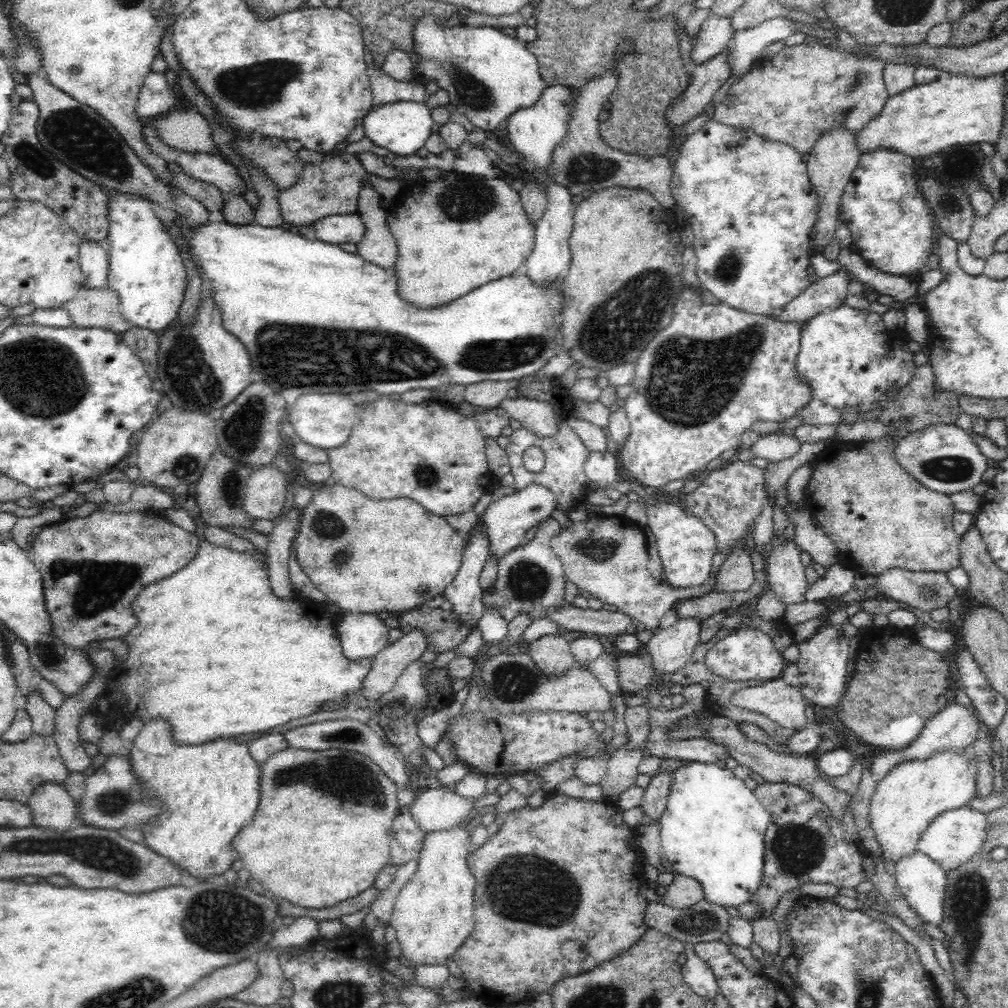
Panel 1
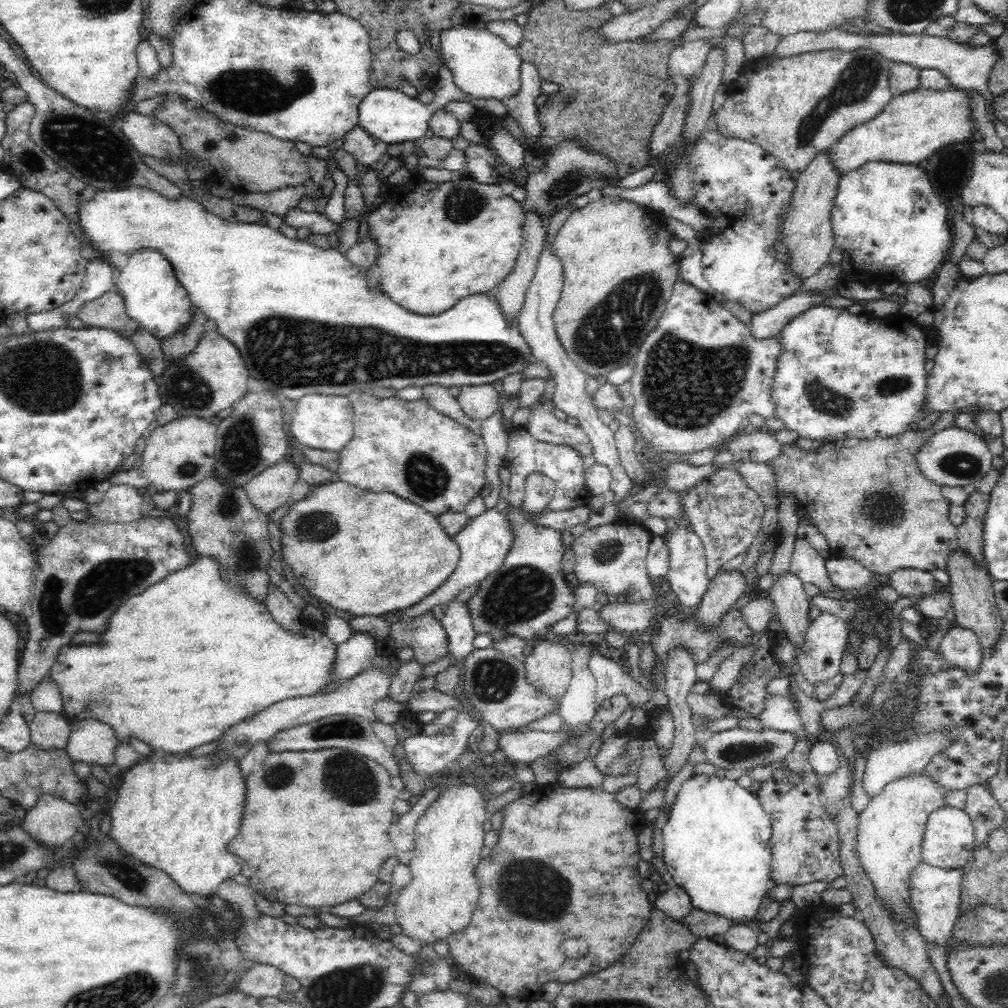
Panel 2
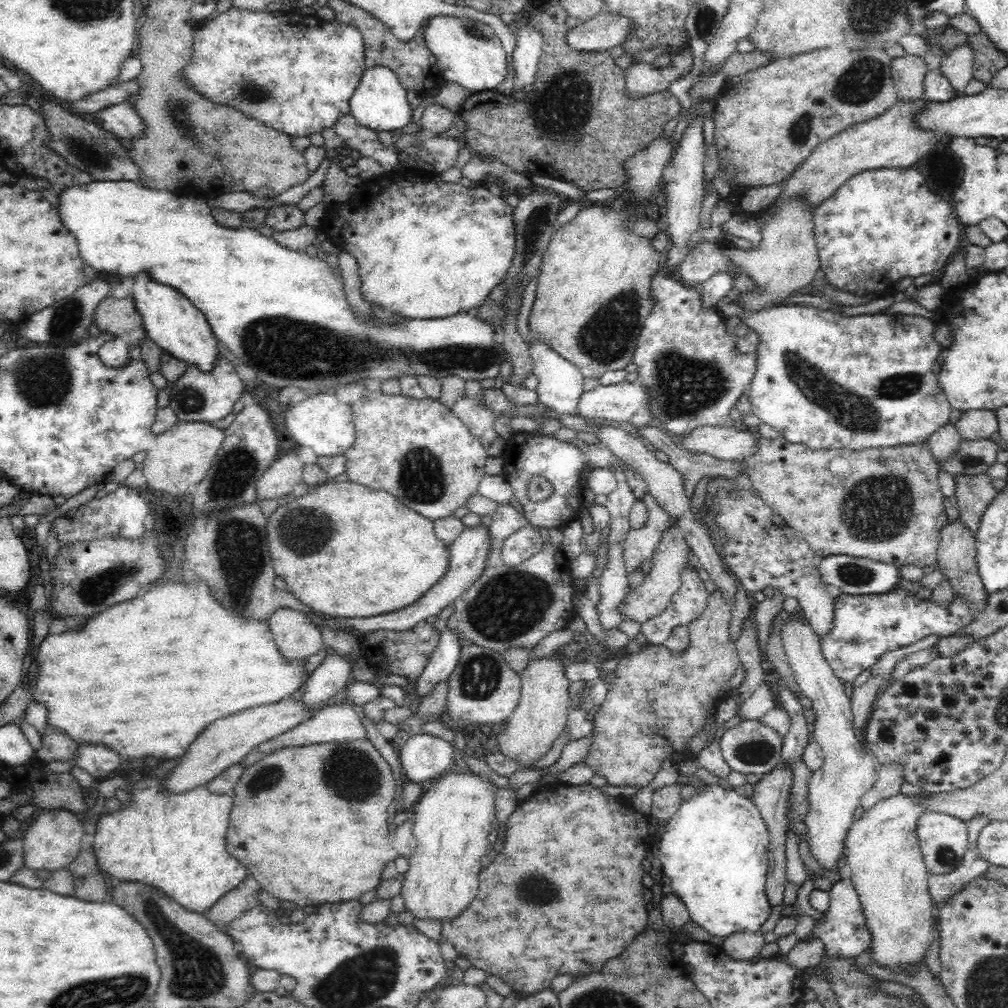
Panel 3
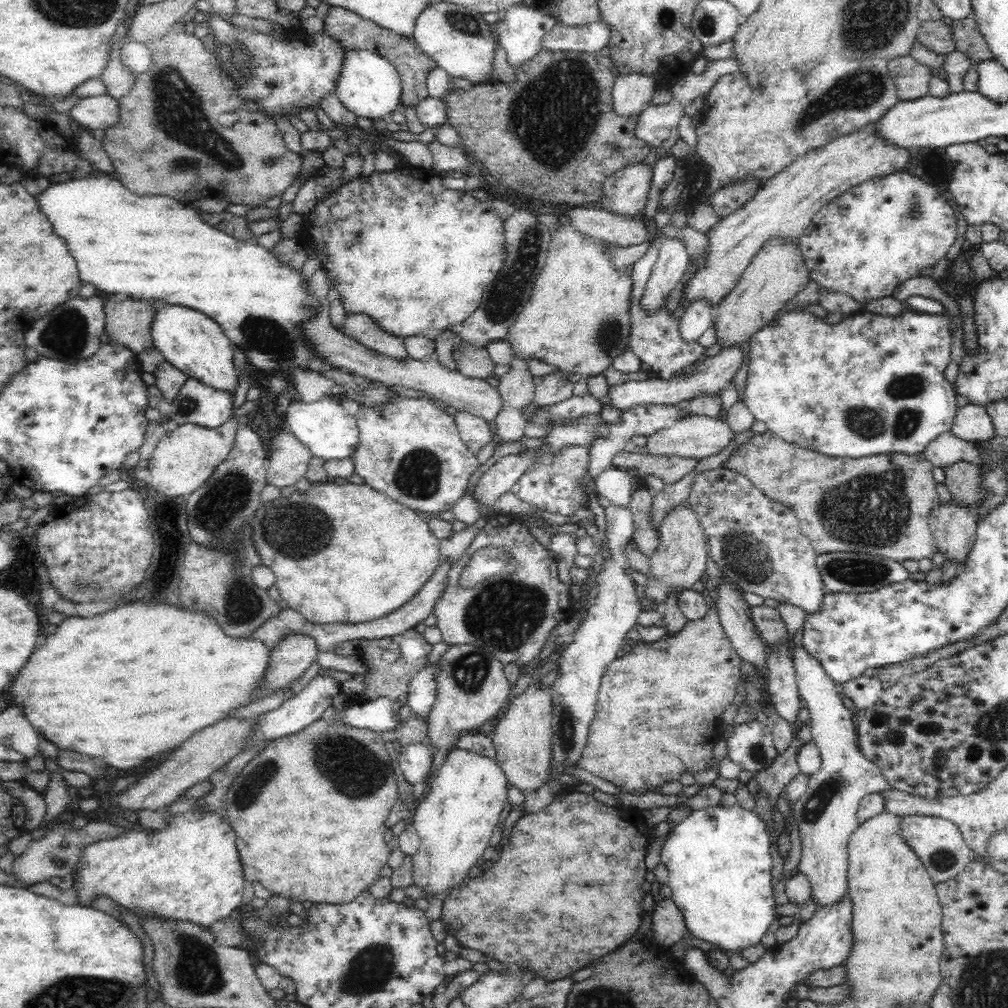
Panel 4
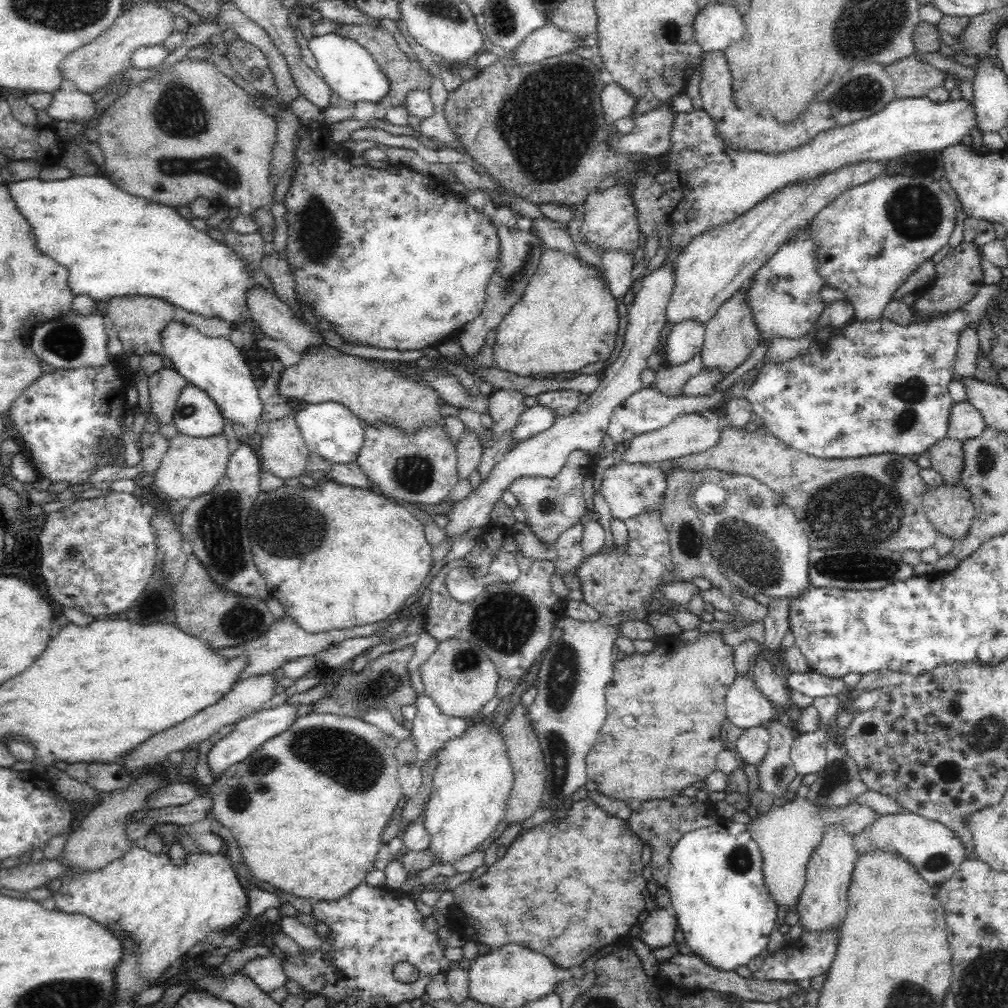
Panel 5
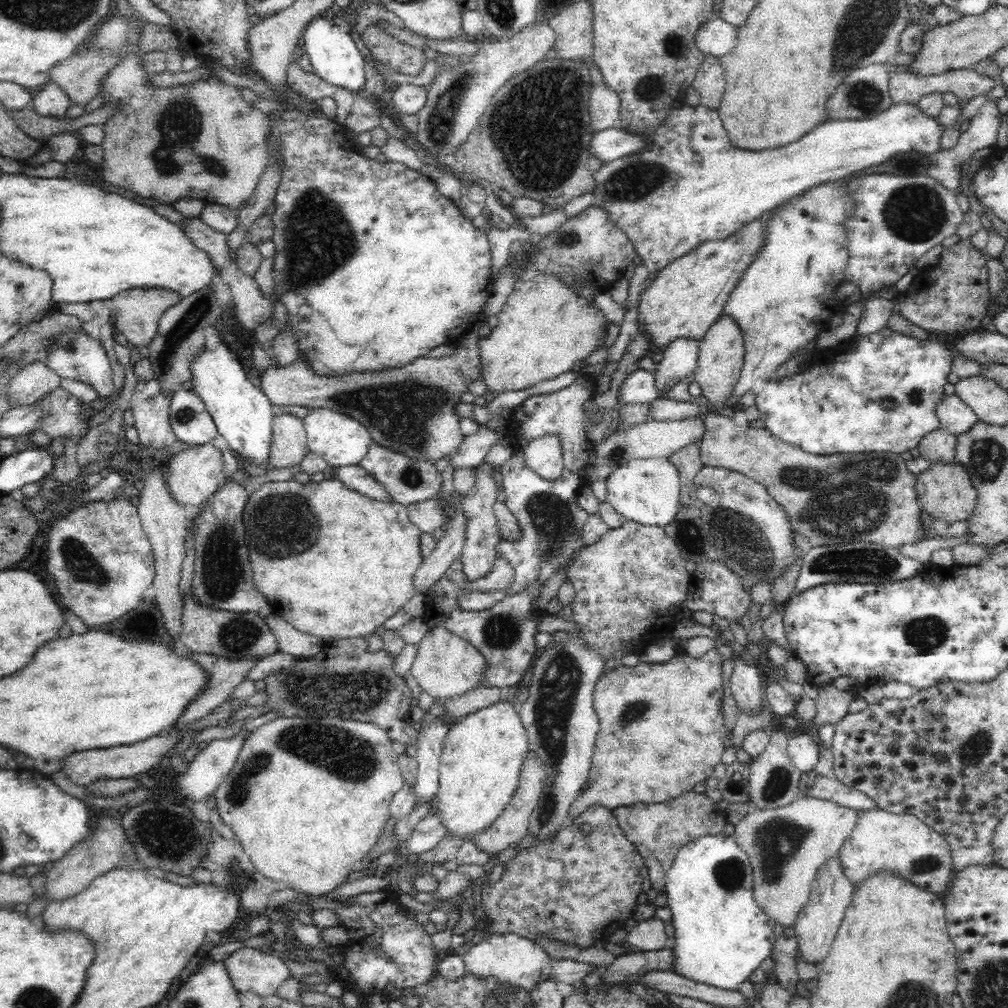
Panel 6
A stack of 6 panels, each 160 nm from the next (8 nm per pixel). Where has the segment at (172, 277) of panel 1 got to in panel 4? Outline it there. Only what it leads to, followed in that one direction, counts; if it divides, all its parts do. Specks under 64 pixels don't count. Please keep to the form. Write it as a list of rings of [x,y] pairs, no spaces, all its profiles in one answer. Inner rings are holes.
[[[154,302],[155,317],[151,337],[153,338],[154,348],[158,349],[172,366],[178,368],[186,376],[199,380],[211,388],[223,390],[234,395],[242,373],[234,366],[234,348],[230,339],[224,335],[220,326],[205,316],[203,312],[196,309],[186,308],[183,305],[169,305],[167,302]]]

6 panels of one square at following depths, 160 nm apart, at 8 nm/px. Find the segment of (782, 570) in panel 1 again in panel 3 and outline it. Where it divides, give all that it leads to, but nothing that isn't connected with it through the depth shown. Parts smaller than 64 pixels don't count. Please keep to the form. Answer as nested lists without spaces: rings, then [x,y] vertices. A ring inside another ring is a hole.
[[[789,614],[781,630],[785,653],[800,694],[811,702],[816,720],[811,738],[824,754],[822,767],[814,771],[808,784],[808,811],[803,823],[807,825],[809,851],[823,869],[840,872],[839,861],[844,857],[845,840],[863,794],[878,782],[877,766],[867,755],[864,742],[856,737],[851,698],[844,693],[844,685],[832,672],[820,650],[820,641],[812,627],[799,615]]]

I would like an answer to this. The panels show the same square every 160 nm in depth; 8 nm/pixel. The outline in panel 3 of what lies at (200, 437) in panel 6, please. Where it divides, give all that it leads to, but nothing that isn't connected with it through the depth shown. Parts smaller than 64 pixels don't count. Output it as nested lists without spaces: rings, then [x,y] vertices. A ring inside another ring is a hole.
[[[223,356],[217,358],[216,364],[208,373],[189,365],[187,371],[170,387],[169,407],[174,410],[178,420],[182,422],[207,422],[212,424],[218,420],[226,418],[232,407],[240,399],[245,386],[238,377],[236,369]]]

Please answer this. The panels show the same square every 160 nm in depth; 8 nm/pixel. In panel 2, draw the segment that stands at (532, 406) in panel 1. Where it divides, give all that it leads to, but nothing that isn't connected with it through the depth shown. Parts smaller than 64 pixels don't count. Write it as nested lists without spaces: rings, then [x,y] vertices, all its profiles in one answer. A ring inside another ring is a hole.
[[[543,402],[531,412],[524,428],[536,440],[555,445],[571,445],[582,456],[593,455],[593,446],[582,428],[554,417],[552,402]]]

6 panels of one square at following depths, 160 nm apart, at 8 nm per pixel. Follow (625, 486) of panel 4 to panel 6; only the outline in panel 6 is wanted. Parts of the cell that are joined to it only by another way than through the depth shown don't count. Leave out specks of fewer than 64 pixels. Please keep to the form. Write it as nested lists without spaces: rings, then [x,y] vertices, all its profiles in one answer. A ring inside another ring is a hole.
[[[634,459],[617,467],[607,478],[607,501],[627,521],[643,525],[668,526],[680,508],[681,480],[678,469],[663,459]]]

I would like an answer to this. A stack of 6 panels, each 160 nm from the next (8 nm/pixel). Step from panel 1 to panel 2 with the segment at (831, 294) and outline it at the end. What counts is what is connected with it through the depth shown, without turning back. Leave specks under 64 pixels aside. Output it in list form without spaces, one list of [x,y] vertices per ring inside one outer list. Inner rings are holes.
[[[794,293],[791,297],[783,299],[770,309],[754,314],[749,329],[755,340],[768,340],[777,337],[782,328],[792,318],[799,316],[805,310],[818,307],[827,296],[820,294]]]

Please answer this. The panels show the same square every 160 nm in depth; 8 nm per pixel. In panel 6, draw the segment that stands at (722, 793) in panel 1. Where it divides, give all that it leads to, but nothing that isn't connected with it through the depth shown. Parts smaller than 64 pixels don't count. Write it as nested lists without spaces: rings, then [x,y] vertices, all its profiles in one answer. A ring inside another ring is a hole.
[[[717,833],[716,835],[708,834],[701,837],[697,837],[692,842],[685,844],[676,853],[674,862],[670,867],[670,871],[667,874],[666,894],[667,894],[667,907],[671,912],[671,922],[674,926],[672,934],[672,940],[669,941],[670,949],[672,949],[672,971],[678,973],[678,975],[696,983],[712,986],[715,989],[722,989],[726,991],[738,991],[739,986],[749,980],[750,975],[762,964],[764,959],[770,957],[772,946],[774,946],[775,936],[774,926],[776,921],[767,915],[756,904],[755,897],[752,896],[753,891],[753,873],[751,870],[750,861],[748,861],[748,855],[736,844],[735,837],[733,835],[726,836],[724,833]]]

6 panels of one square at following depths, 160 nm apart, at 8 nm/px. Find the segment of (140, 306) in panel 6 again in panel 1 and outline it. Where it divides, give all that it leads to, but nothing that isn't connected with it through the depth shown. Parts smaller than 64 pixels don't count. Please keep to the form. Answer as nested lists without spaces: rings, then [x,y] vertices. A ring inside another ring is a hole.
[[[107,286],[98,290],[83,287],[76,298],[64,303],[63,307],[77,328],[102,328],[122,334],[132,327],[122,317],[117,293]]]

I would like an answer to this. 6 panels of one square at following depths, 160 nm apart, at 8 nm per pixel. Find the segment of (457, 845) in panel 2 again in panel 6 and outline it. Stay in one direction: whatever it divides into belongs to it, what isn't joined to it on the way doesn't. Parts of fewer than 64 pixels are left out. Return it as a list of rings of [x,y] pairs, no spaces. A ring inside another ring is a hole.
[[[496,700],[486,708],[480,708],[450,725],[443,745],[439,768],[440,788],[435,796],[436,808],[442,814],[442,823],[450,834],[470,839],[494,823],[505,810],[518,787],[522,764],[528,756],[528,734],[521,723],[516,706],[508,700]]]

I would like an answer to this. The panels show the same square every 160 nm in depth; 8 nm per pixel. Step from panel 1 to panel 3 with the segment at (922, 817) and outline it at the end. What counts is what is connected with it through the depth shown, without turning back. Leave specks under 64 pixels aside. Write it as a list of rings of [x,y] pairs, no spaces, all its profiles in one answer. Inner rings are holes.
[[[895,793],[892,797],[888,797],[885,800],[878,801],[873,808],[870,808],[868,812],[859,819],[854,821],[854,824],[849,828],[847,832],[847,837],[845,840],[845,850],[844,854],[846,857],[846,866],[848,866],[851,871],[849,880],[852,882],[853,888],[860,899],[860,906],[862,907],[862,915],[864,915],[864,923],[870,931],[870,959],[872,963],[878,963],[880,967],[892,971],[892,973],[899,973],[902,971],[908,971],[908,973],[913,973],[920,965],[924,965],[925,954],[931,947],[932,941],[935,937],[936,930],[936,910],[933,905],[932,895],[928,889],[928,872],[926,869],[925,862],[923,861],[923,856],[920,850],[919,840],[916,838],[916,821],[919,817],[924,814],[923,806],[919,805],[919,802],[913,800],[912,797],[905,795],[903,793]]]

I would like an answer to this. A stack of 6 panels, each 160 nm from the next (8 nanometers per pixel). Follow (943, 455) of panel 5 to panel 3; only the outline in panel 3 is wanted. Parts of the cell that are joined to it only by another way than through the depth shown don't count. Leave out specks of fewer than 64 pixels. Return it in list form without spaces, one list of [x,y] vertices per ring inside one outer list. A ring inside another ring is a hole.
[[[984,472],[982,474],[954,474],[953,476],[958,519],[975,534],[984,511],[996,498],[998,492],[992,485],[993,479]]]

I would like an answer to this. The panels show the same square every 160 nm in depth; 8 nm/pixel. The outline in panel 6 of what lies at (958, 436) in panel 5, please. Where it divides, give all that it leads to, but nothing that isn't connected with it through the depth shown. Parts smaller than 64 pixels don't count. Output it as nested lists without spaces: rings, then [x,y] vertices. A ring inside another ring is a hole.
[[[945,395],[935,411],[939,427],[955,435],[970,430],[977,420],[976,413],[970,406],[955,395]]]

